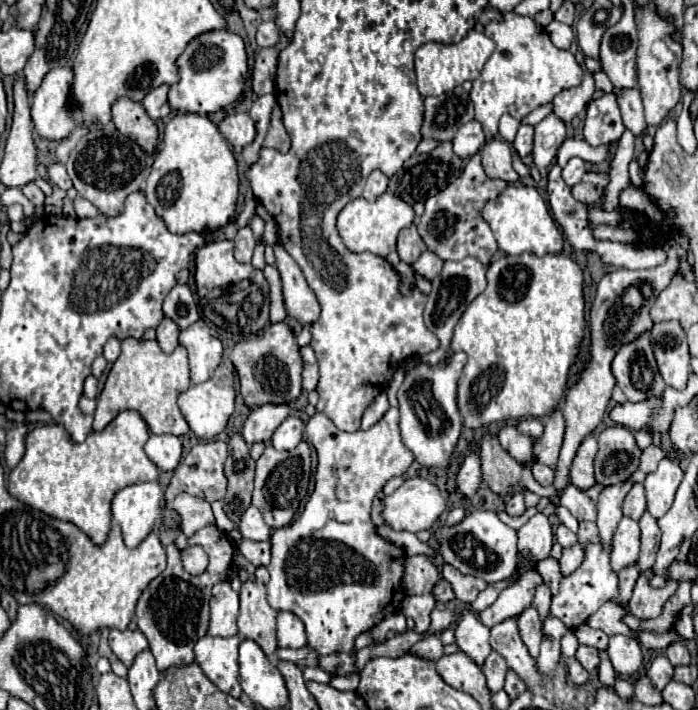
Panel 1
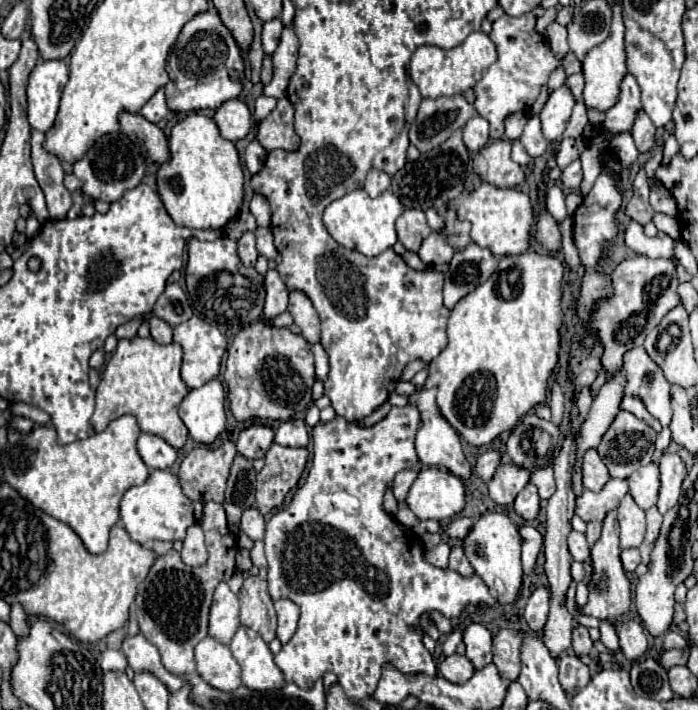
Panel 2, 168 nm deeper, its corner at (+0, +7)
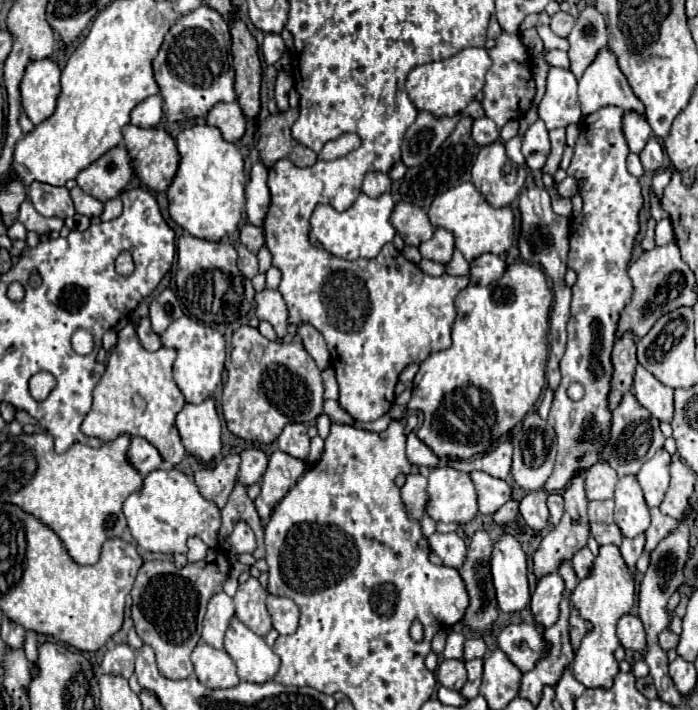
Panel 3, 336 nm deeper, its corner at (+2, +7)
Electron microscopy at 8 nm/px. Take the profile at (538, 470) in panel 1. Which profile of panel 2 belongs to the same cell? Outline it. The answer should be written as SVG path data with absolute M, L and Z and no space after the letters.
M546 466L546 470L534 470L534 474L532 474L532 484L538 488L540 498L542 498L542 500L548 500L548 498L554 494L554 490L556 490L552 466Z

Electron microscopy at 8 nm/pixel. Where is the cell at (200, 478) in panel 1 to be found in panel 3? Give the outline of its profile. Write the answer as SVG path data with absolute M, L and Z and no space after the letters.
M228 454L214 460L214 464L206 464L200 470L194 472L194 482L200 490L200 494L208 500L212 500L218 508L224 508L232 486L238 476L240 456Z

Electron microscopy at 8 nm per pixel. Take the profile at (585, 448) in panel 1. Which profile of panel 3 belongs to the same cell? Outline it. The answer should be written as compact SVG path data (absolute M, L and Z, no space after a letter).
M596 462L596 466L592 466L592 470L586 470L586 496L588 496L588 500L614 498L616 482L618 482L616 472L608 464Z

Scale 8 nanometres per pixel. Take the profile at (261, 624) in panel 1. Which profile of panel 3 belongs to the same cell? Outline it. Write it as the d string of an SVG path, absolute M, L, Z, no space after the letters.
M250 578L240 584L234 596L236 618L240 618L258 636L266 636L272 630L272 620L264 604L266 596L266 588L256 578Z

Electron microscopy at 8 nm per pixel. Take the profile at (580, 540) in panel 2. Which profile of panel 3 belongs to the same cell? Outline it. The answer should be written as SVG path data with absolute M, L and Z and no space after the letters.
M588 548L576 550L576 554L572 556L572 566L574 566L574 572L580 580L588 574L588 570L592 568L592 562L594 562L594 554Z

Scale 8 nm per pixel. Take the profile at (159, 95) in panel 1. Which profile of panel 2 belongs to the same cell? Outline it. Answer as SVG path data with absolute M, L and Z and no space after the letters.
M158 90L154 98L150 98L150 102L146 102L146 106L142 106L140 110L140 116L144 116L148 122L154 124L158 124L166 114L168 114L168 106L164 100L164 90Z

